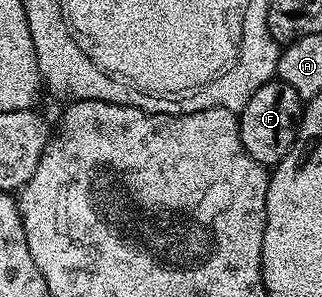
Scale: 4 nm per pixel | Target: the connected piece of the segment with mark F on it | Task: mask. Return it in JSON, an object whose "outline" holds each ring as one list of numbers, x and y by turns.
{"outline":[[278,79,265,83,265,87,261,87,261,91,257,91,257,95,253,95,253,99,249,99,249,103,245,103,245,107,237,113,243,152,261,166,278,165,293,147,304,108,304,98,299,97,289,83]]}

